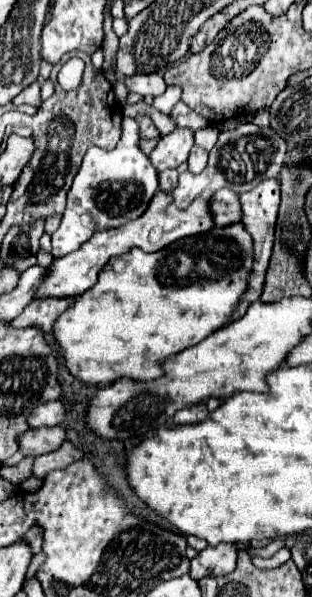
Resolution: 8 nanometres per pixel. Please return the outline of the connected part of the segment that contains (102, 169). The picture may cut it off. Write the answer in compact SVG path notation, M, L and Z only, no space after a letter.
M124 118L122 138L114 150L92 146L84 154L82 166L68 192L68 204L62 216L62 224L52 234L52 254L56 258L78 250L94 232L122 226L144 214L158 188L158 172L150 164L148 156L138 148L138 140L140 136L136 120Z

